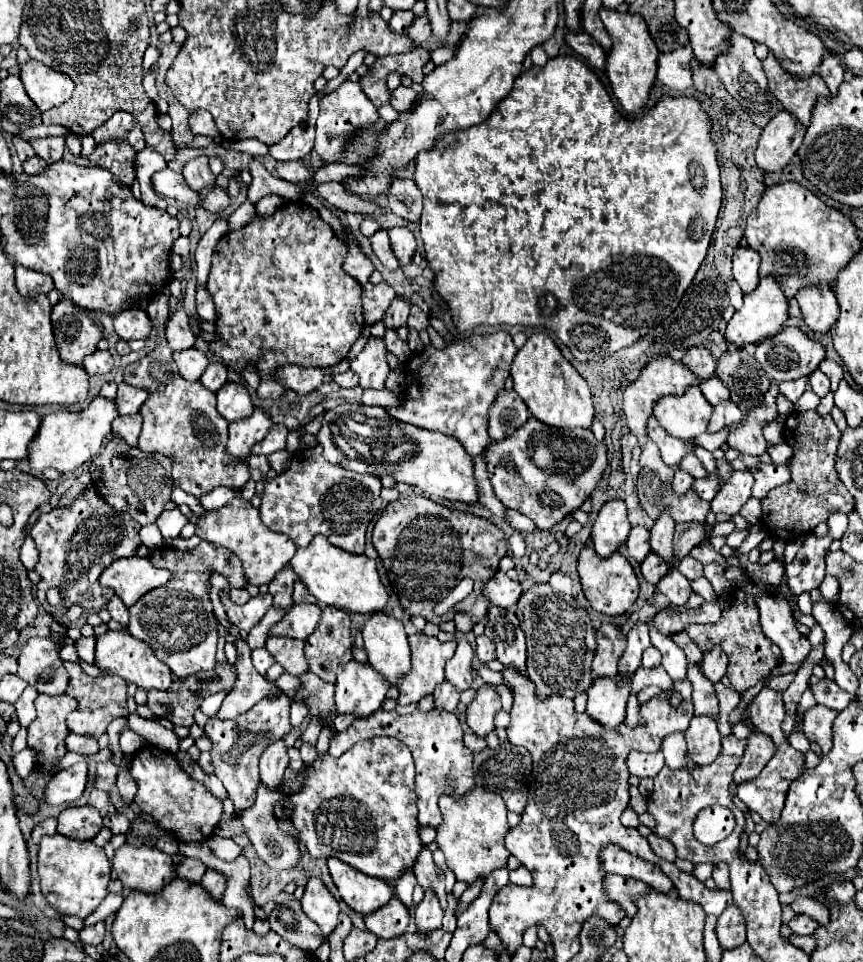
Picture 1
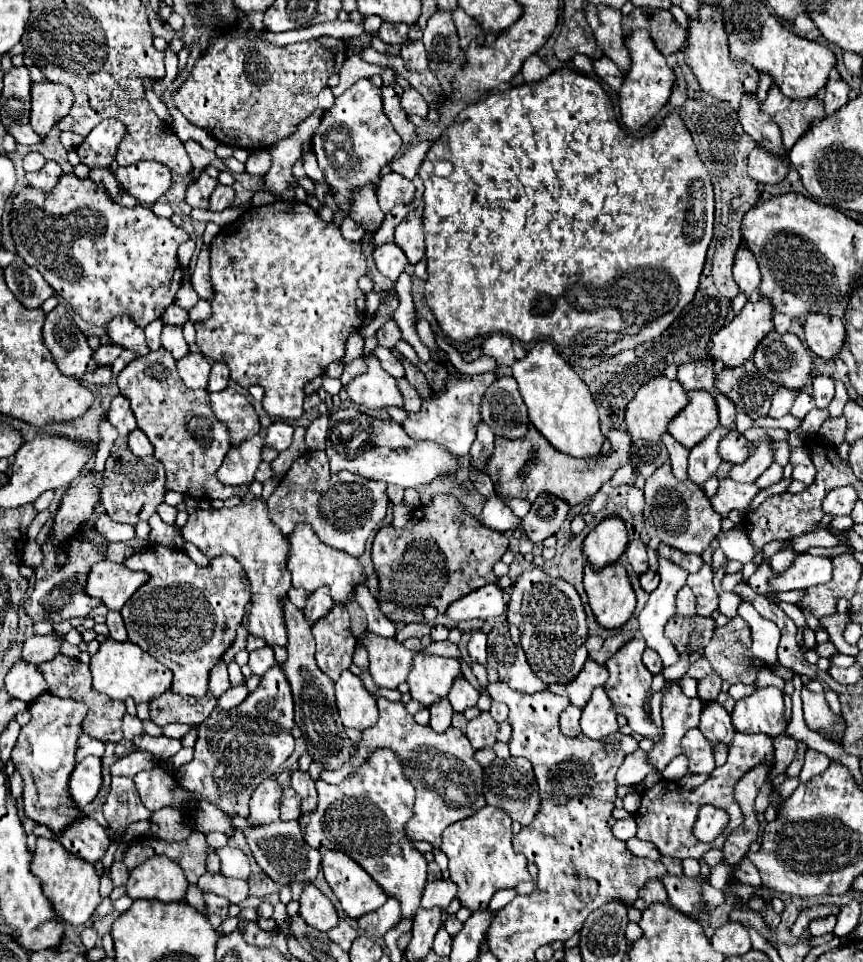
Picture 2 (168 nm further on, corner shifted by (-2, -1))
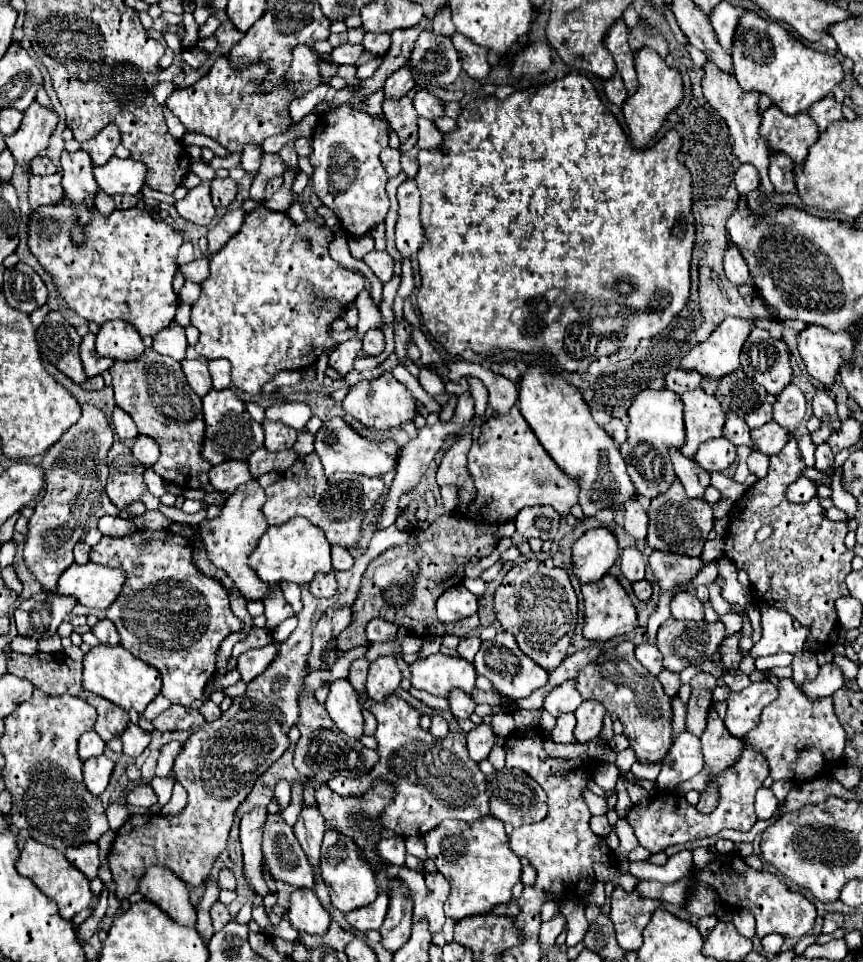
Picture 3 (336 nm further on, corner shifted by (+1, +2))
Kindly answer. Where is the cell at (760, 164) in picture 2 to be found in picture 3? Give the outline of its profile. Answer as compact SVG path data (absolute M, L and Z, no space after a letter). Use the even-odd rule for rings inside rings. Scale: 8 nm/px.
M742 164L736 172L734 182L736 182L736 188L740 194L748 194L748 192L760 188L760 174L752 164Z

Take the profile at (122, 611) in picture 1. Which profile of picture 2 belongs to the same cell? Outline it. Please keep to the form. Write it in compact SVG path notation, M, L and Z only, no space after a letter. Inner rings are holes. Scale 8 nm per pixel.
M117 611L107 613L107 627L109 627L109 637L115 641L127 641L127 631L123 625L123 619Z

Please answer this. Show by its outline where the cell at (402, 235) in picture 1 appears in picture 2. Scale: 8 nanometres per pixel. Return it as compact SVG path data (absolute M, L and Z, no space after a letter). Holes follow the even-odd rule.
M417 211L407 213L407 217L395 229L395 243L405 251L411 265L425 259L423 213L417 213Z

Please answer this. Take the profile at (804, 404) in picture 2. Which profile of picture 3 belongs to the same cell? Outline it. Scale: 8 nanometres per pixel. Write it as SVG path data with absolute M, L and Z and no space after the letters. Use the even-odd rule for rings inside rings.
M788 384L784 392L778 394L778 400L774 404L774 420L788 432L788 436L794 436L798 426L802 424L806 414L806 398L800 392L798 386Z

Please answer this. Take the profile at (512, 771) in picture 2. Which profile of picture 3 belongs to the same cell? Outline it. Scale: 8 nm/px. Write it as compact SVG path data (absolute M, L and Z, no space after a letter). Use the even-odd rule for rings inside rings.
M520 768L496 770L486 776L486 794L490 798L490 814L514 828L530 822L540 822L546 816L546 794L540 784Z

